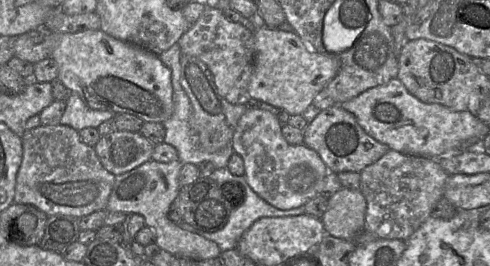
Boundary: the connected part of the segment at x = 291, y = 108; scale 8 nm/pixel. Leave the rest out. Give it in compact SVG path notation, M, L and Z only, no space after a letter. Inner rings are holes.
M254 29L254 69L248 92L252 100L285 110L290 116L303 115L314 97L337 75L337 56L325 56L311 49L292 29Z

